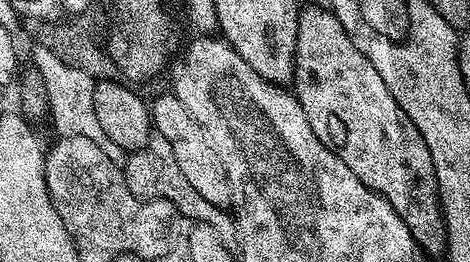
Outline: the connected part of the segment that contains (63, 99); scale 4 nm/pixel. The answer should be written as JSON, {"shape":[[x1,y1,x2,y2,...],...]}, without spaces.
{"shape":[[41,47,33,48,32,61,35,72,44,81,46,93,48,95,47,116,52,119,52,125,57,129,60,137,82,136,92,139,98,143,99,147,105,151,106,155,113,161,120,163,125,160,126,151,118,147,118,143,112,142,106,136,106,131,102,131,102,126,98,123,98,115,94,115,94,87,96,81,84,69,79,69,80,65,64,61,54,51]]}

